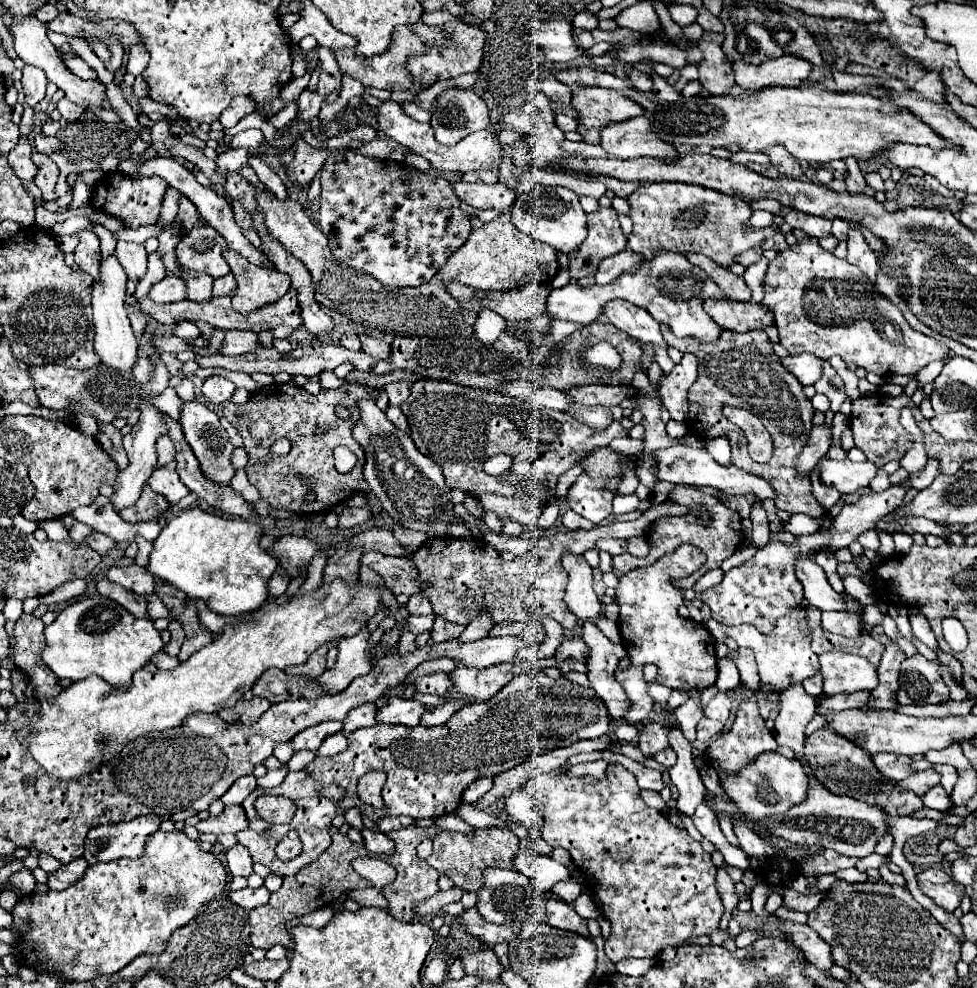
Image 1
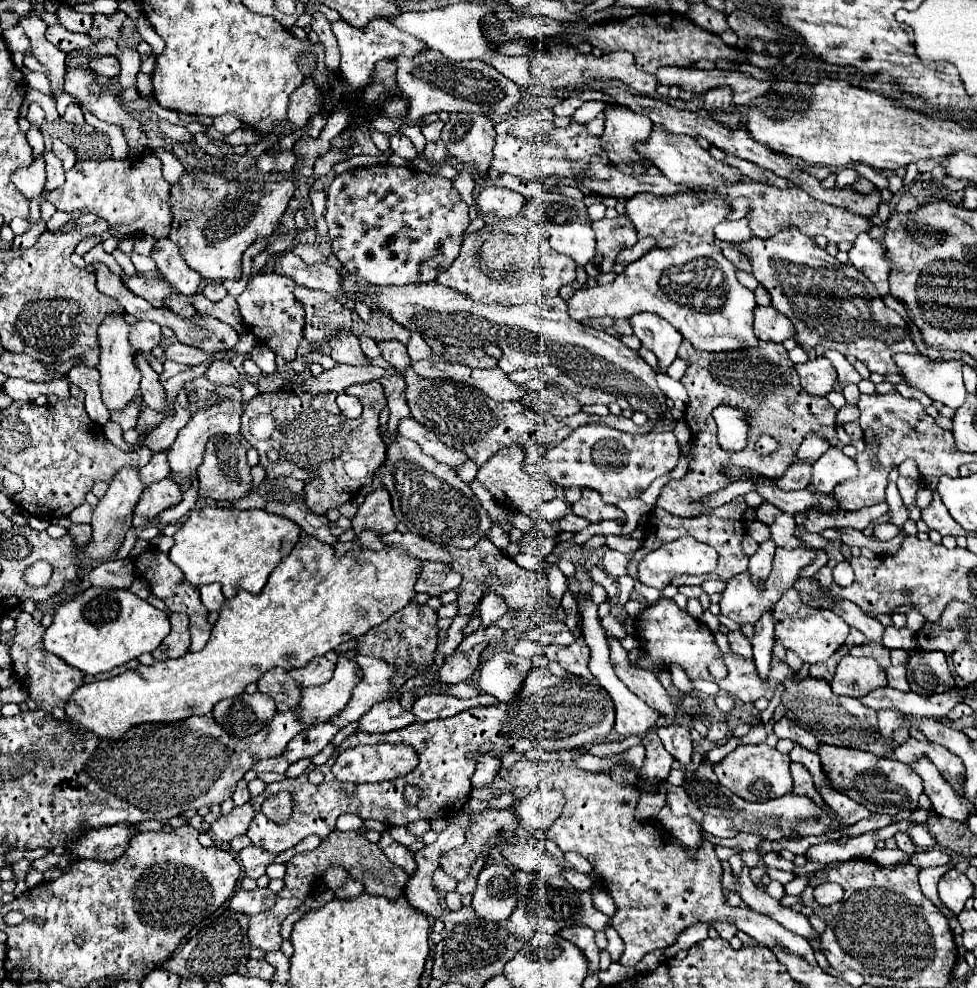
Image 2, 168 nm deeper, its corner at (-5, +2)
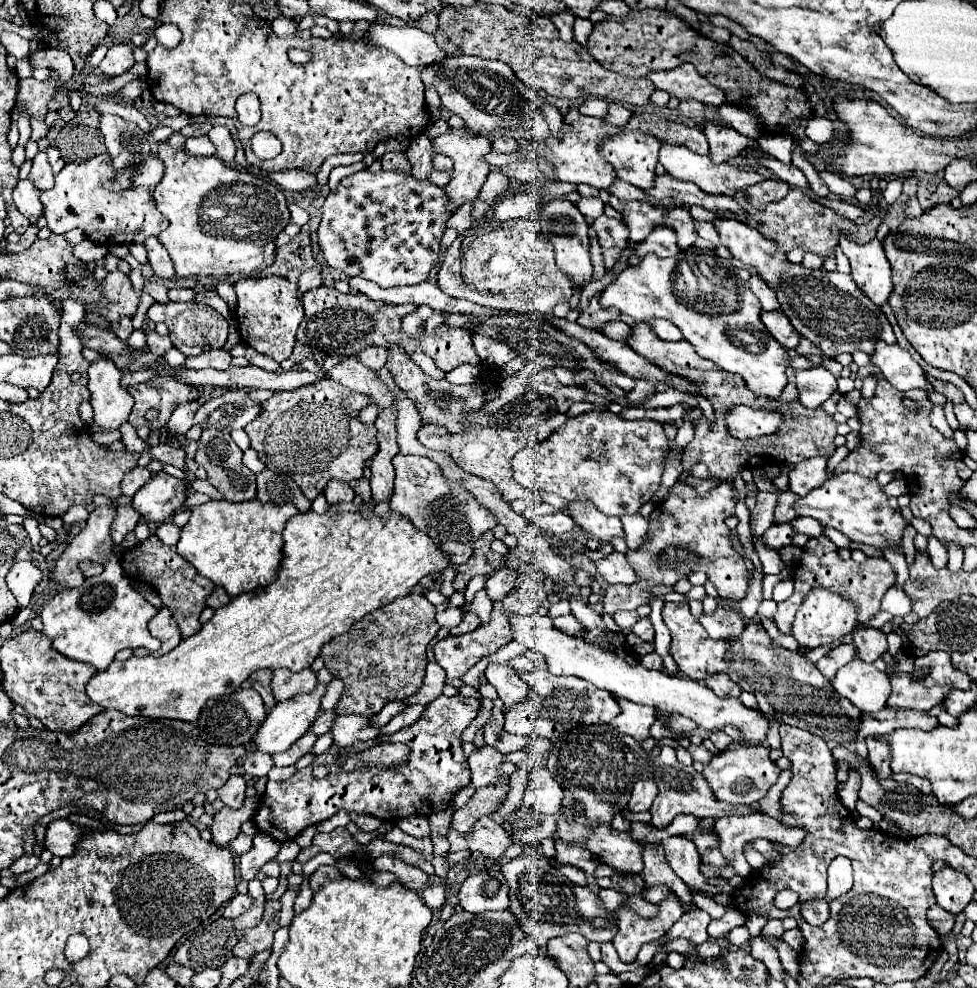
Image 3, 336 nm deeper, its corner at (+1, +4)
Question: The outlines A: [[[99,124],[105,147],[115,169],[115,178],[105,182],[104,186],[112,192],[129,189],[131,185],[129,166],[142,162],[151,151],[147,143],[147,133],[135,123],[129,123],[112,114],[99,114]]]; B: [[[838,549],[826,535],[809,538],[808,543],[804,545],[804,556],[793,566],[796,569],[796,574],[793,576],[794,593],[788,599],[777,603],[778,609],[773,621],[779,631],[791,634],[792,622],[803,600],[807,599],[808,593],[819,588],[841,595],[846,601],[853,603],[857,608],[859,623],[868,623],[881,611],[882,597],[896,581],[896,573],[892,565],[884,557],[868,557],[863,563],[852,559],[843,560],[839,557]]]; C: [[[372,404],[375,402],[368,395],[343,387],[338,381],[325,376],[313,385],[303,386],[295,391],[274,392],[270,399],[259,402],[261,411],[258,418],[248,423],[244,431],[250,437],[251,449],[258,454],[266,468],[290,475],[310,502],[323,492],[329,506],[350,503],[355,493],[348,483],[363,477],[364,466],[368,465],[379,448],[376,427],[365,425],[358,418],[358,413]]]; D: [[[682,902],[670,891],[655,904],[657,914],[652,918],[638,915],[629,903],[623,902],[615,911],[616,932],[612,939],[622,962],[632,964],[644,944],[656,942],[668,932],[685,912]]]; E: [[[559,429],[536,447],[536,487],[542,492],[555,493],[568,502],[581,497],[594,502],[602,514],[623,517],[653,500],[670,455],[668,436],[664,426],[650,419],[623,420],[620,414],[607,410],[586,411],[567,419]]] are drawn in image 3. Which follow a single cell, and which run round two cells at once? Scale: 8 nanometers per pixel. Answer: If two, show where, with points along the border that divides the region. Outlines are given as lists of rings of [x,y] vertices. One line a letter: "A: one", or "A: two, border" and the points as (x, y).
A: one
B: one
C: two, border (347, 484), (338, 480), (330, 480), (324, 486), (323, 491)
D: one
E: one

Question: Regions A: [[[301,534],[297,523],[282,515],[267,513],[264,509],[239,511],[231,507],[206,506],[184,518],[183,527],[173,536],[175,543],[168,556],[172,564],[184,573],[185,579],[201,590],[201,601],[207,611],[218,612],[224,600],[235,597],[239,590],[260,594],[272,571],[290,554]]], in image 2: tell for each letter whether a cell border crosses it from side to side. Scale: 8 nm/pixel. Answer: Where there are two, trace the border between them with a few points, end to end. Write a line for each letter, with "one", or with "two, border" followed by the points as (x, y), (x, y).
A: two, border (199, 588), (203, 584), (216, 582), (221, 587), (222, 593), (227, 597)

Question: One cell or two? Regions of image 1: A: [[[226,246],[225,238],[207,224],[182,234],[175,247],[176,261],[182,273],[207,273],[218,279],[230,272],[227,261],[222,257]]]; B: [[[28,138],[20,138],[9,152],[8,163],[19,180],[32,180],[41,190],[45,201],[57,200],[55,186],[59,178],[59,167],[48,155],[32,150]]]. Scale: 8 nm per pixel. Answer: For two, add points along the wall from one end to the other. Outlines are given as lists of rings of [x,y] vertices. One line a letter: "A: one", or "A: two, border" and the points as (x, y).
A: one
B: two, border (33, 151), (31, 153), (31, 160), (37, 169), (32, 180)

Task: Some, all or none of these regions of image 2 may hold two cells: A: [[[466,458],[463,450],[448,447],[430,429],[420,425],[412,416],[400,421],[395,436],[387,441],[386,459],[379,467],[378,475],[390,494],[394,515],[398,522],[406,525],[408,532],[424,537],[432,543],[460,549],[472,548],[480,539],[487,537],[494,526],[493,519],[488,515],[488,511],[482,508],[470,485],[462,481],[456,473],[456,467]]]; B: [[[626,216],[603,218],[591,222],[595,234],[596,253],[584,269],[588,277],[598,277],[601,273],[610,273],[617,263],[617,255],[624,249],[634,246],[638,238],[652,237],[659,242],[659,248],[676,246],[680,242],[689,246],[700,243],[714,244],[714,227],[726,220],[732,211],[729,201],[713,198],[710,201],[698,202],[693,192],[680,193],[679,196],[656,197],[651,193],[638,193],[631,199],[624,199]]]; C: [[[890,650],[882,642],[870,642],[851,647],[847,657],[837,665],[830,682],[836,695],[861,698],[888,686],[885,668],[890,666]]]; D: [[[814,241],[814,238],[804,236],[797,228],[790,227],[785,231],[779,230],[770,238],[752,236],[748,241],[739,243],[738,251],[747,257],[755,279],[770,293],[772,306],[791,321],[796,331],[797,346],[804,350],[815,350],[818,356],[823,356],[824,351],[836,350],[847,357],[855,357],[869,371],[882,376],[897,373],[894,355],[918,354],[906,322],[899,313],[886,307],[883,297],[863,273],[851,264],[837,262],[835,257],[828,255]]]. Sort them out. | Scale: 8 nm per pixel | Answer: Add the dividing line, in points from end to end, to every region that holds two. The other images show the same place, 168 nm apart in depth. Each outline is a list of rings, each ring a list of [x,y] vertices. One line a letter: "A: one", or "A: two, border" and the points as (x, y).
A: two, border (397, 431), (401, 436), (406, 436), (412, 440), (424, 453), (455, 469)
B: two, border (627, 216), (634, 227), (639, 237)
C: two, border (849, 654), (870, 656), (884, 669)
D: one

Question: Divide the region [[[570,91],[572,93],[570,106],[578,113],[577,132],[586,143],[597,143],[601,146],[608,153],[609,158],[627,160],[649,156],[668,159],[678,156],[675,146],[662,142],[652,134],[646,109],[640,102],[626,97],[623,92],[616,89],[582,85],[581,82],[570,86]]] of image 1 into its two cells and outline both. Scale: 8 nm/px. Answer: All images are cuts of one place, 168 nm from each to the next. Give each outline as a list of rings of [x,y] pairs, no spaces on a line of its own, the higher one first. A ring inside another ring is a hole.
[[[577,82],[570,86],[570,91],[570,106],[578,113],[577,132],[582,140],[589,144],[597,143],[600,127],[604,127],[604,124],[647,115],[640,102],[626,97],[616,89],[582,85],[581,82]]]
[[[648,115],[604,124],[604,127],[600,127],[597,144],[608,153],[609,158],[621,160],[644,156],[658,159],[678,156],[675,146],[662,142],[652,134]]]

